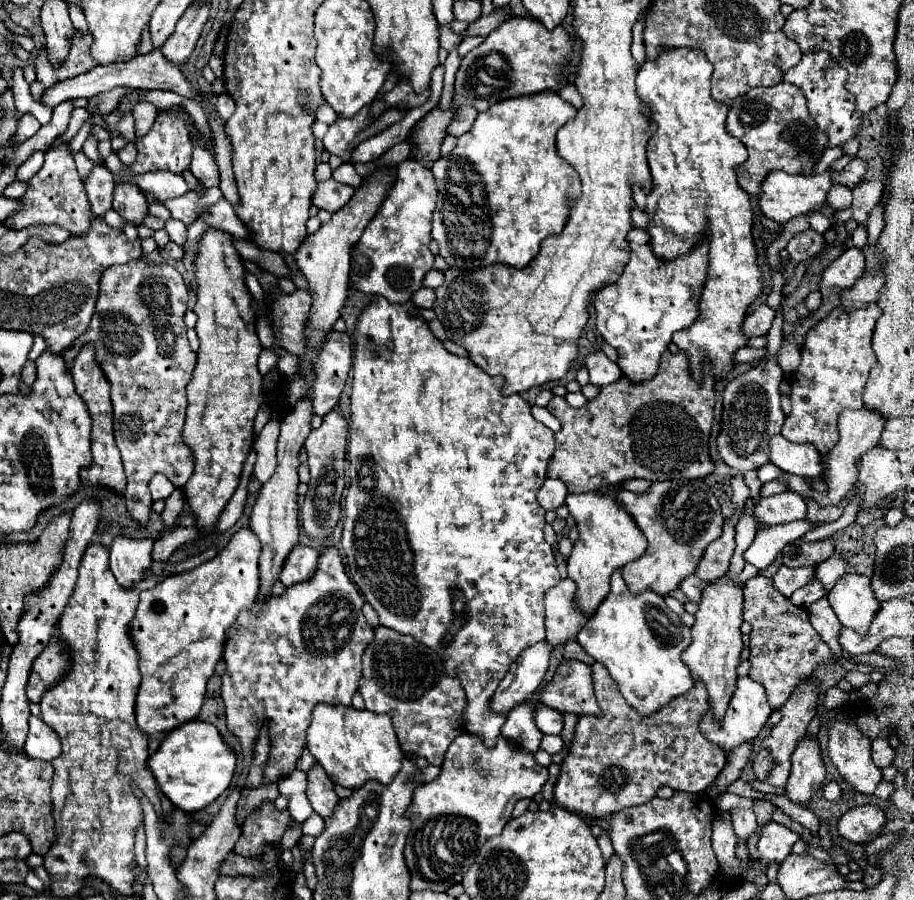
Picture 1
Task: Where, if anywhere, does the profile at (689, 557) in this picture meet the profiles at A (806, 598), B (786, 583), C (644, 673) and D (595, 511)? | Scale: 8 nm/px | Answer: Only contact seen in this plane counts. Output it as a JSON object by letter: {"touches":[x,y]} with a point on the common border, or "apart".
{"A":"apart","B":"apart","C":{"touches":[638,592]},"D":{"touches":[636,525]}}

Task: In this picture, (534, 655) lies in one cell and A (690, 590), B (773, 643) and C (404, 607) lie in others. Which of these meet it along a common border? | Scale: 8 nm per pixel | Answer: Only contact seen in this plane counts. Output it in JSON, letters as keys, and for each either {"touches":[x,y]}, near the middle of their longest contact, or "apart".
{"A":"apart","B":"apart","C":{"touches":[506,674]}}

